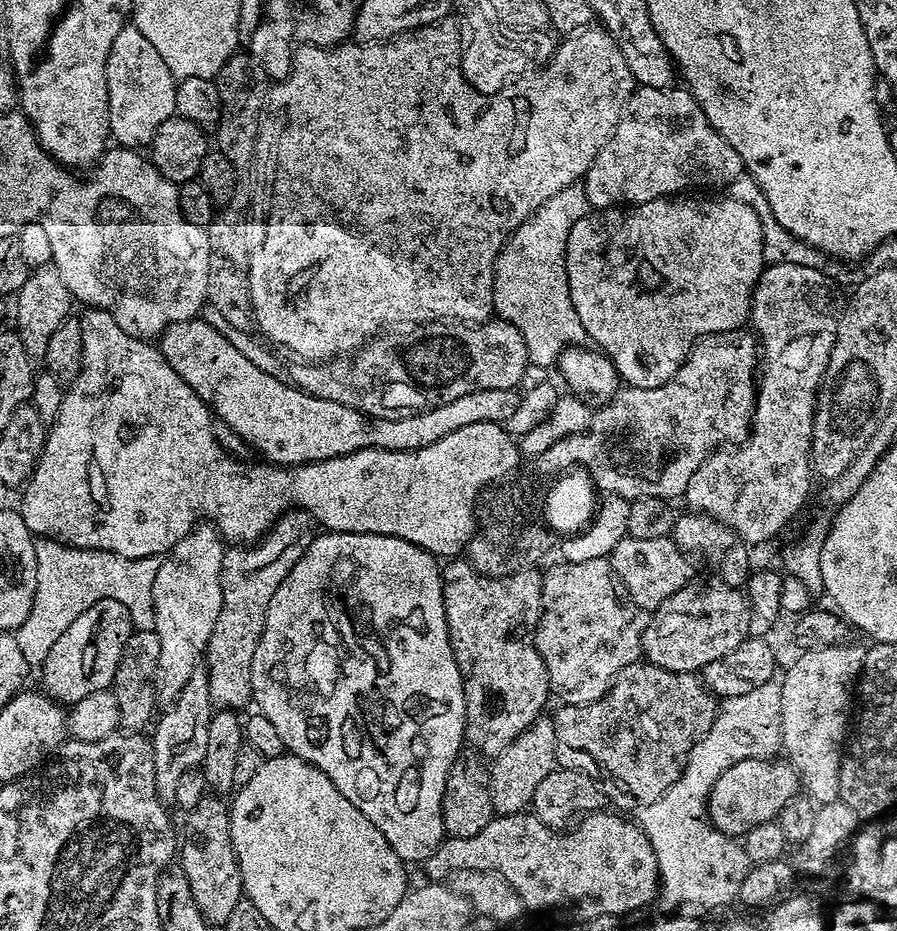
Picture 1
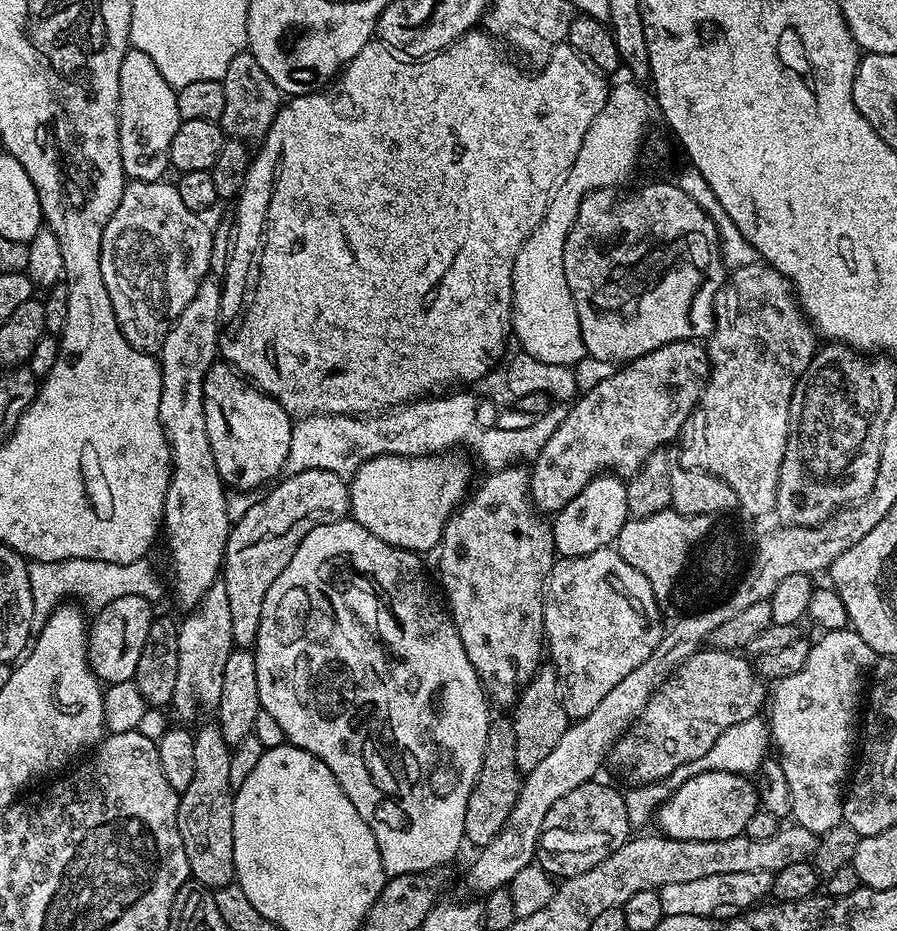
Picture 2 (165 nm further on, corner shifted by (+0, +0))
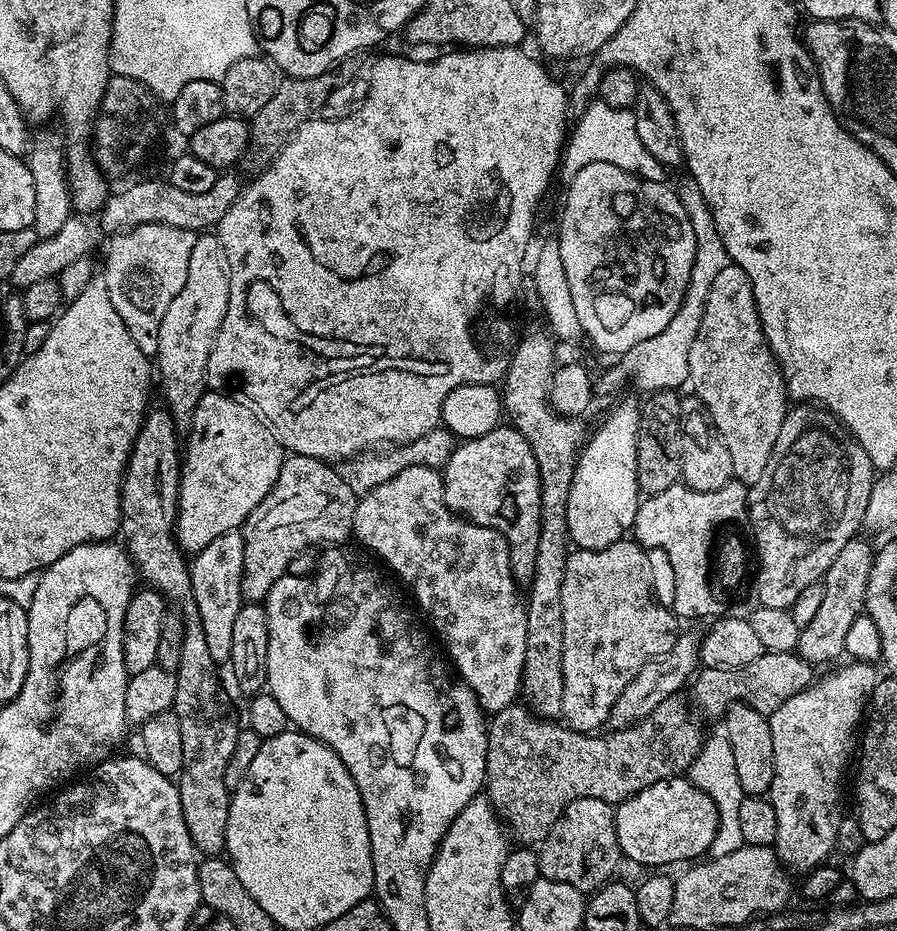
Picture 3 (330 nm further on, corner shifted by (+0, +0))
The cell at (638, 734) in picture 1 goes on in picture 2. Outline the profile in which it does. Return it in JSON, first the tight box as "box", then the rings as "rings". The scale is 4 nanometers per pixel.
{"box":[610,646,766,785],"rings":[[[704,646],[669,672],[666,682],[656,689],[640,716],[616,741],[610,753],[611,763],[616,763],[617,770],[626,779],[632,780],[628,782],[633,785],[653,784],[674,774],[678,766],[686,766],[686,762],[702,758],[702,754],[706,754],[706,750],[710,750],[710,746],[714,746],[714,742],[718,742],[718,737],[730,730],[730,726],[738,726],[738,722],[746,722],[761,715],[760,707],[766,704],[765,681],[755,667],[740,656],[743,655],[725,652],[723,648]]]}

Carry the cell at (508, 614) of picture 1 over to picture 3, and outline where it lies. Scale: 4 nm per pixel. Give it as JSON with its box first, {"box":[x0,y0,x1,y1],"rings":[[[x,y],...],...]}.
{"box":[442,426,542,582],"rings":[[[499,426],[490,430],[489,433],[482,434],[481,437],[465,439],[457,443],[449,452],[448,461],[442,468],[444,497],[449,510],[477,524],[497,528],[508,539],[513,576],[520,582],[531,581],[538,550],[542,494],[540,493],[538,462],[534,458],[534,450],[530,450],[530,442],[526,442],[526,438],[517,428]]]}

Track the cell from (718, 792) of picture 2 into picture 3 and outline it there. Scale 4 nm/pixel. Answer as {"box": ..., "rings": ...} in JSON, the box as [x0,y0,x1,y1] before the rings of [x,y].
{"box":[616,775,719,864],"rings":[[[683,775],[654,782],[654,786],[646,786],[646,790],[616,808],[616,833],[623,859],[636,864],[699,861],[705,855],[703,852],[711,849],[718,826],[719,814],[714,801]]]}

